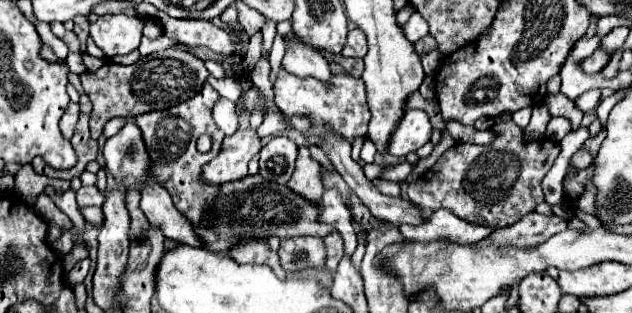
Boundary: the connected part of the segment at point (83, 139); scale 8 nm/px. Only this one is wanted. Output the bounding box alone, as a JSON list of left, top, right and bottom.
[31,73,97,179]

